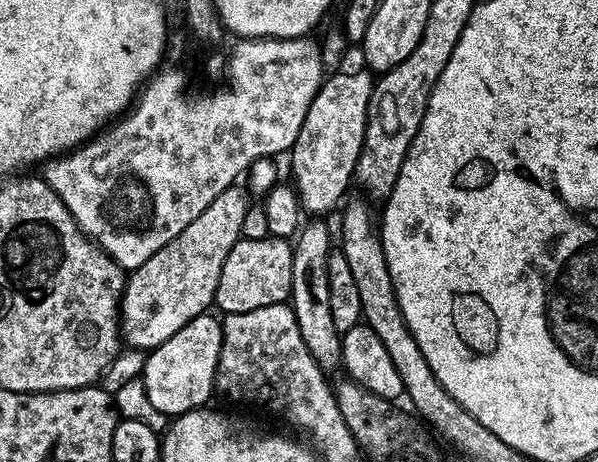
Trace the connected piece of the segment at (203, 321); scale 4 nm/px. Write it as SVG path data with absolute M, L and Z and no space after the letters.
M213 314L196 316L183 330L171 334L167 342L146 355L143 379L147 396L155 408L168 418L206 407L209 395L214 395L217 382L217 363L221 349L221 320Z

